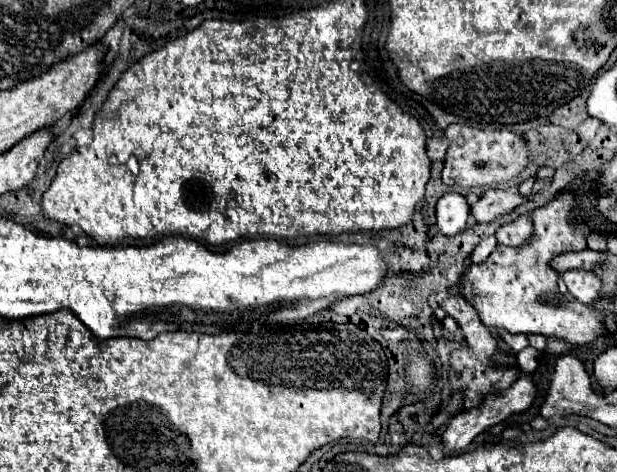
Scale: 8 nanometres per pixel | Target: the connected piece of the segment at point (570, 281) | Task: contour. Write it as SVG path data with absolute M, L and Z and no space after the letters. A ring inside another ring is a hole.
M567 270L561 274L563 282L567 286L567 290L583 304L591 304L593 300L597 300L601 282L595 278L593 272L583 272L583 270Z

